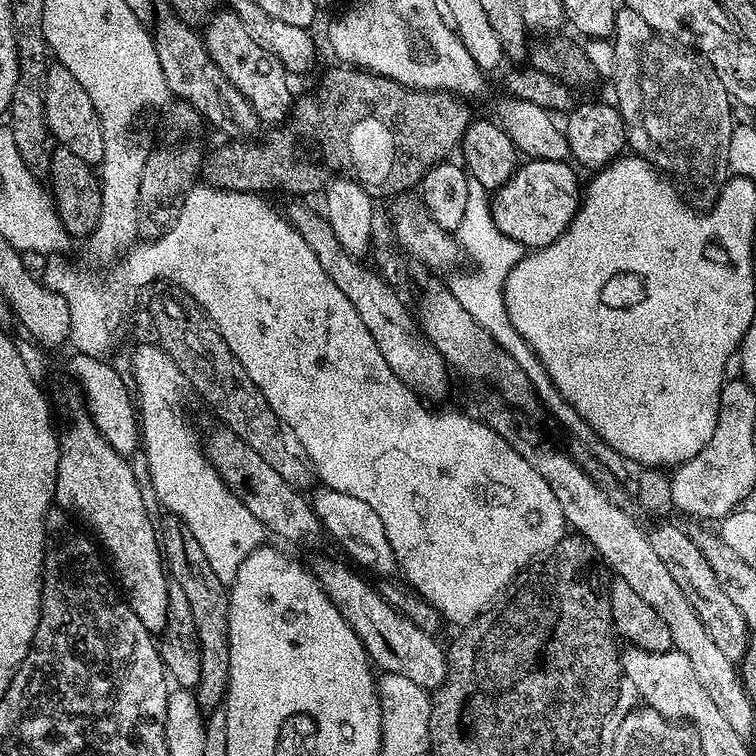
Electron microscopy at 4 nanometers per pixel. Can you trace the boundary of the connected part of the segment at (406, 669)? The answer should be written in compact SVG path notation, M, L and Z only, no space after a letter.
M320 560L312 566L312 573L323 592L342 614L343 620L358 635L369 660L383 673L401 674L415 685L425 688L425 691L439 688L448 673L445 647L436 644L436 638L431 633L419 628L400 612L394 611L374 586L372 588L366 584L354 572L355 569L348 568L342 568L332 560Z

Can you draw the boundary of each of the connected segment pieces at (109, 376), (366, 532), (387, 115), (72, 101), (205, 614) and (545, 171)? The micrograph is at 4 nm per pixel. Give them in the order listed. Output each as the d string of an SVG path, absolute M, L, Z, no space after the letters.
M77 353L72 358L70 368L82 384L80 388L96 423L96 429L110 442L117 454L125 458L132 457L140 446L139 417L131 389L124 382L125 377L118 373L115 365L109 365L105 359Z
M321 487L316 497L311 497L310 505L320 519L323 531L328 532L344 547L344 552L353 560L353 565L361 564L372 572L397 571L396 556L392 552L392 543L388 541L388 535L384 532L382 520L366 502L354 498L350 494L342 494L333 488Z
M355 66L336 67L340 68L330 69L321 78L313 96L304 96L301 100L299 97L295 101L287 121L273 127L269 131L272 133L261 144L256 138L240 138L235 142L224 142L228 144L214 149L212 153L208 152L203 157L203 183L209 189L221 188L224 192L269 194L275 188L281 188L284 192L319 193L333 173L343 170L362 187L390 196L407 188L415 189L426 170L445 163L451 157L448 155L457 151L464 131L474 118L467 99L450 92L424 92L420 88L407 88L405 84Z
M59 62L48 65L48 79L44 82L44 117L48 123L51 139L57 145L82 158L82 162L99 166L104 153L104 135L102 122L98 118L98 110L94 110L94 102L90 102L90 94Z
M168 518L162 528L162 556L171 583L188 603L192 629L196 632L198 679L194 695L199 707L213 710L221 707L228 690L228 593L229 589L214 574L198 542L185 531L180 520Z
M529 159L524 163L517 167L516 173L501 188L495 189L491 197L492 216L498 230L506 238L518 242L525 250L535 250L550 246L570 226L582 203L582 180L580 184L579 178L576 177L577 169L571 163L562 160Z

